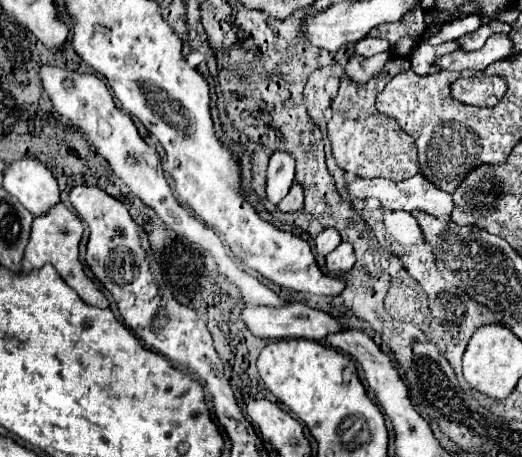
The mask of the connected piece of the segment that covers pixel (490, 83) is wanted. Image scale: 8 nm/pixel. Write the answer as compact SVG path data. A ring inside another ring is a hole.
M500 76L490 78L458 78L450 86L450 96L462 104L496 106L506 92L506 82Z

